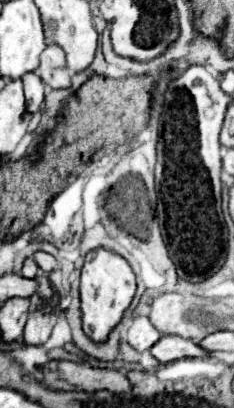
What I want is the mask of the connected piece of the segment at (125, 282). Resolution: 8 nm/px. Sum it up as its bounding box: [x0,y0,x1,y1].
[80,249,136,343]

